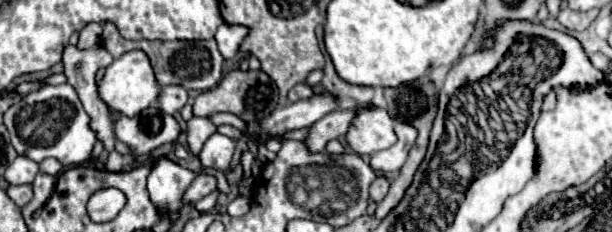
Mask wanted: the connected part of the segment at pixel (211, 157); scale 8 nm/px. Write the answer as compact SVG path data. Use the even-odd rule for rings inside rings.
M212 133L208 137L208 141L204 143L198 159L200 159L202 167L226 171L228 165L230 165L230 161L232 161L234 151L236 151L234 139L222 135L222 133Z

